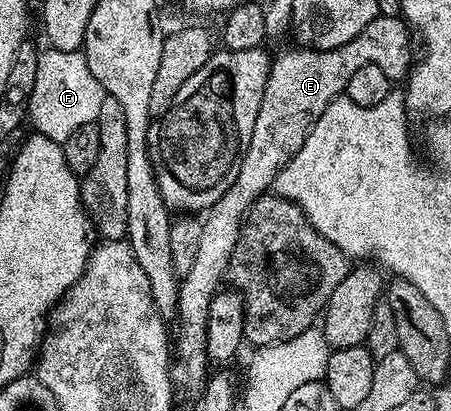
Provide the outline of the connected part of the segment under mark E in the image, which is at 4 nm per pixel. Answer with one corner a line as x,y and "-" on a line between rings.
399,16
375,17
366,27
366,31
362,31
362,35
354,35
354,39
350,39
350,43
342,43
342,47
295,48
288,49
277,57
275,54
274,60
268,66
262,107
258,107
258,119
254,119
254,135
250,135
250,147
246,147
242,167
238,167
238,179
234,179
234,183
230,183
230,191
226,191
226,195
222,195
222,199
218,199
218,203
214,203
211,209
203,214
202,236
199,239
194,268
189,274
184,275
180,282
180,295
175,315
175,320
180,321
180,326
176,331
174,329
174,381
179,388
181,385
182,388
189,389
193,395
203,390
205,380
210,373
210,362
206,351
206,319
210,315
210,303
214,295
221,292
220,280
225,280
232,252
240,238
240,229
244,225
245,216
252,209
252,204
275,186
276,176
280,174
282,167
302,147
302,143
306,143
306,135
312,130
315,121
324,114
326,107
330,107
330,103
334,103
334,99
343,94
346,83
350,83
354,71
367,65
377,65
382,67
382,71
386,71
388,77
404,79
407,78
414,64
414,37

